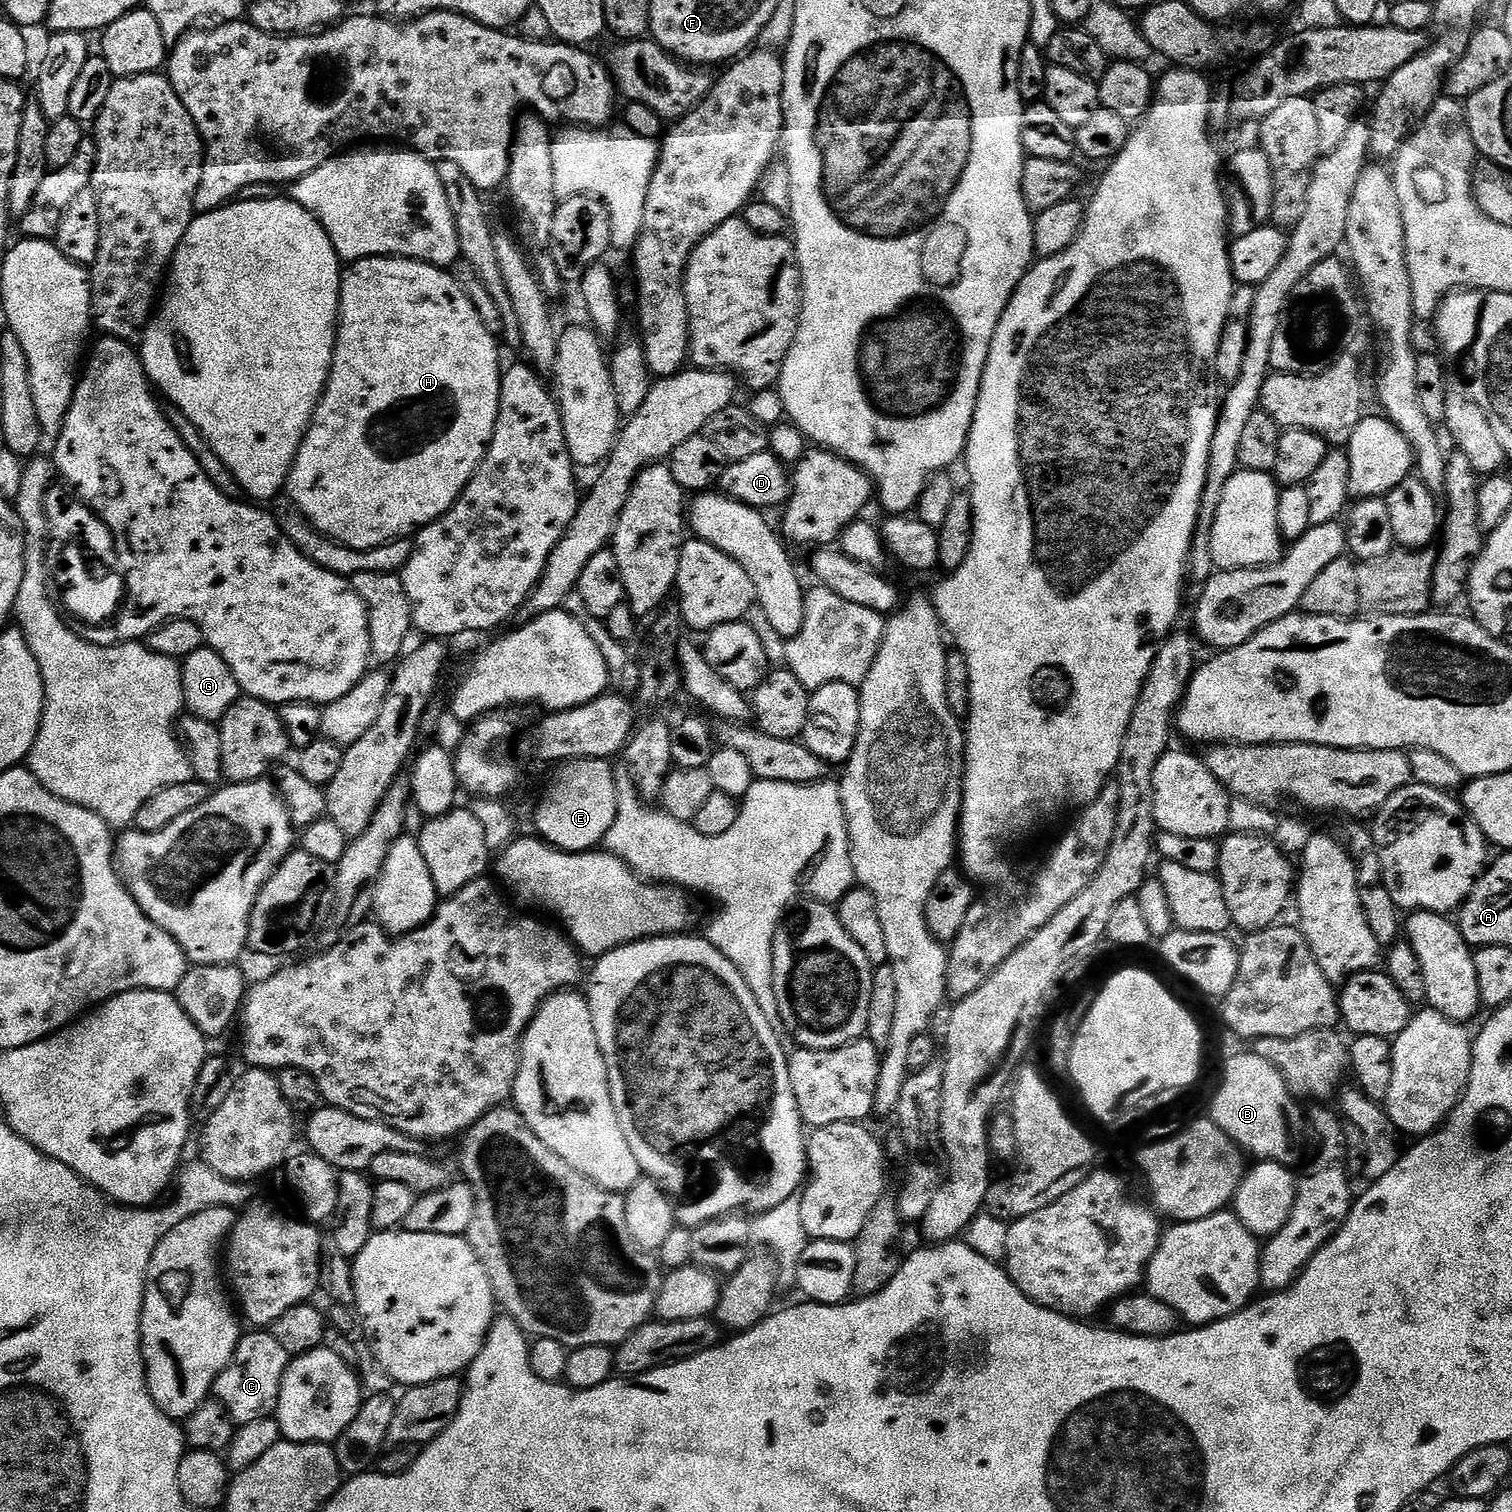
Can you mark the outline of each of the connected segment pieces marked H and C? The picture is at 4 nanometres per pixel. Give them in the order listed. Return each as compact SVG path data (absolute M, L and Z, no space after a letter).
M367 256L364 260L357 260L351 265L352 268L343 273L340 281L340 319L338 321L338 331L336 334L336 353L332 356L332 373L328 376L328 387L324 389L324 397L320 399L320 405L316 408L316 414L312 418L312 424L308 428L308 433L304 435L304 440L300 444L300 449L296 455L294 466L288 475L288 483L286 485L287 499L293 500L298 506L298 510L302 510L302 514L312 523L316 531L321 532L323 536L330 540L343 544L346 548L357 548L358 550L366 550L367 548L377 548L383 544L388 544L392 540L411 537L420 529L432 524L440 516L445 516L452 507L455 506L462 493L464 487L472 481L472 475L476 469L480 467L480 463L484 461L484 456L488 452L488 444L492 441L492 435L496 429L498 422L498 410L500 409L500 377L502 375L502 363L500 364L500 348L497 337L487 332L486 326L483 325L482 319L479 318L478 310L475 309L471 295L467 291L460 289L460 284L451 275L451 271L435 268L432 264L423 264L420 260L408 260L404 256Z
M252 1330L252 1333L241 1335L231 1362L218 1374L214 1398L232 1415L237 1425L267 1420L278 1406L282 1390L282 1378L286 1374L290 1357L286 1346L274 1338L271 1331Z

